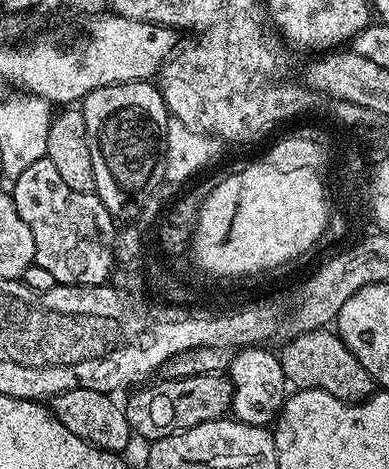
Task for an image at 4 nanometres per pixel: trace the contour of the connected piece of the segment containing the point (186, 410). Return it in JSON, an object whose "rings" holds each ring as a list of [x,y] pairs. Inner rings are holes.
{"rings":[[[223,374],[191,375],[181,379],[161,378],[153,387],[141,386],[123,404],[126,421],[133,432],[147,441],[170,437],[175,431],[185,431],[206,421],[225,418],[232,405],[232,380]]]}

